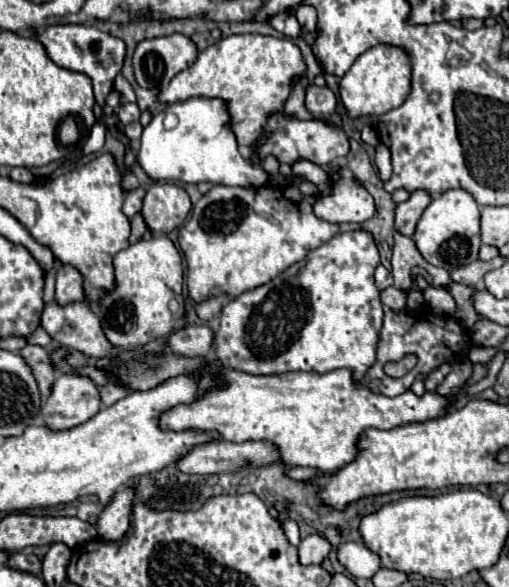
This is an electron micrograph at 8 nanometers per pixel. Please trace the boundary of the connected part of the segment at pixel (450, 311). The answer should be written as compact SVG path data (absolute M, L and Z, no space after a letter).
M428 285L422 295L424 295L426 303L428 303L436 313L448 315L448 317L454 317L454 315L456 315L456 301L454 301L454 297L452 297L446 289Z

